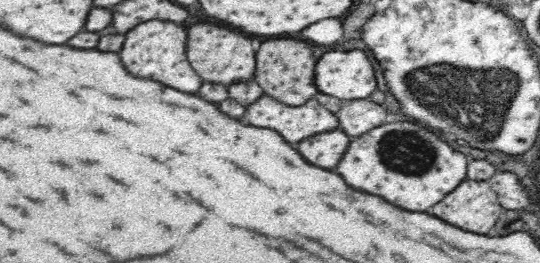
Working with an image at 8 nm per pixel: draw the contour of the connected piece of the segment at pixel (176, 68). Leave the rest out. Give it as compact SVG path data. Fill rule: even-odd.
M146 21L126 33L126 43L118 55L134 77L154 79L184 93L194 93L202 85L202 79L186 59L186 25L176 25L172 21Z

